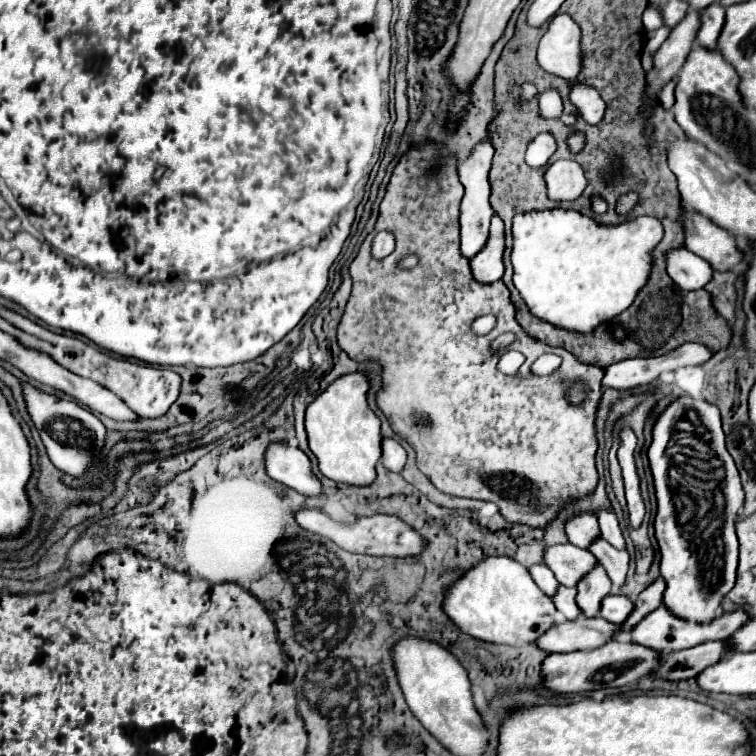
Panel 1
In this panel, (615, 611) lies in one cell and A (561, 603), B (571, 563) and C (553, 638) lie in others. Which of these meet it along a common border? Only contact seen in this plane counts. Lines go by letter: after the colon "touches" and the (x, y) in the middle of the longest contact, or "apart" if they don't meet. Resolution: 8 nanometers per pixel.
A: apart
B: apart
C: touches (606, 619)

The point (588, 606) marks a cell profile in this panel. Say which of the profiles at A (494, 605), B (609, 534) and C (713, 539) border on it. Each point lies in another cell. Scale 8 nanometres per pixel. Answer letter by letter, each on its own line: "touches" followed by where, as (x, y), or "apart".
A: apart
B: apart
C: apart

